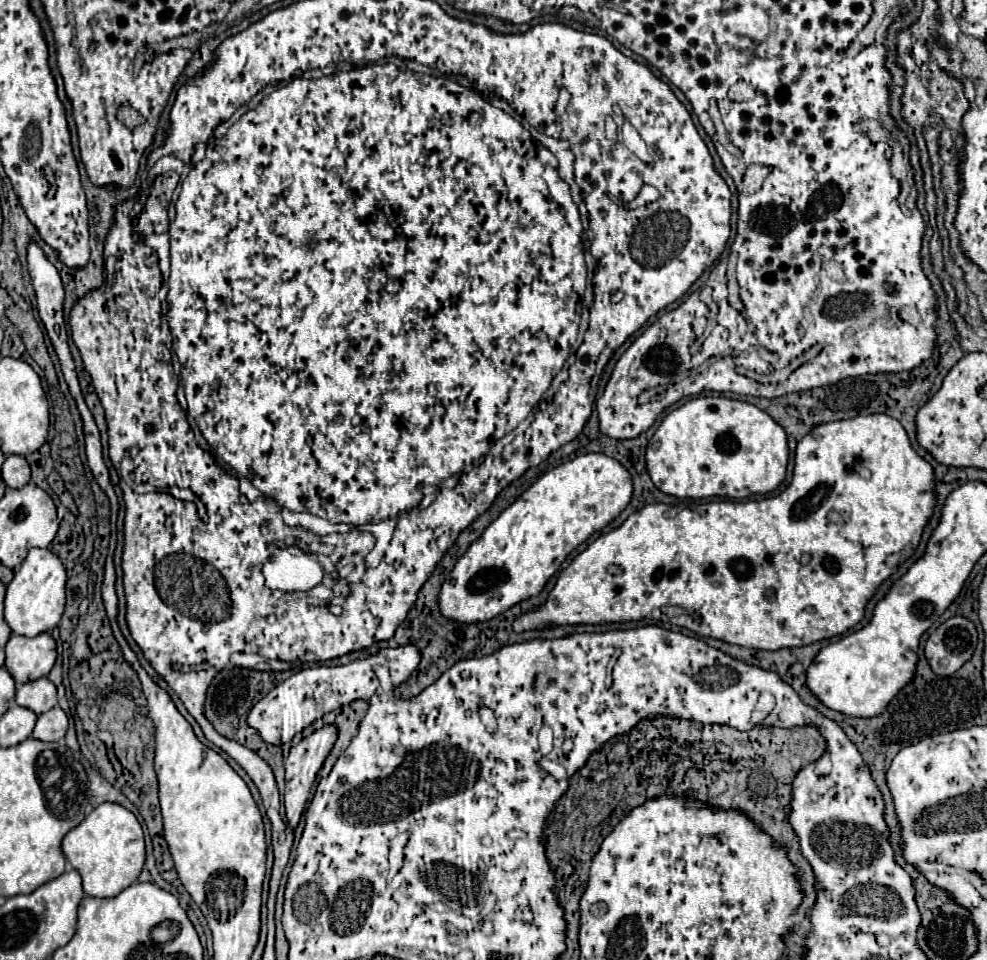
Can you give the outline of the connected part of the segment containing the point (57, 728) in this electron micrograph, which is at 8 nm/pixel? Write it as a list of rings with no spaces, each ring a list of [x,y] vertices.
[[[55,706],[37,718],[31,736],[41,742],[57,742],[65,736],[65,732],[67,732],[67,716],[59,706]]]

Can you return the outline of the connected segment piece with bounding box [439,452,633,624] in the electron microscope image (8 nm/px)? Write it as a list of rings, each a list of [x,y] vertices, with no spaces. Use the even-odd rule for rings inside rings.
[[[591,452],[591,454],[581,454],[581,456],[577,456],[577,458],[573,458],[573,460],[565,462],[565,464],[561,464],[561,466],[549,470],[549,472],[543,474],[531,488],[527,488],[509,508],[505,508],[505,510],[501,512],[501,516],[499,516],[497,520],[493,520],[493,522],[483,530],[481,538],[475,540],[475,542],[467,548],[467,552],[455,562],[453,570],[449,572],[447,580],[443,582],[441,592],[439,592],[439,612],[441,612],[441,616],[447,618],[447,620],[453,620],[453,622],[459,622],[459,624],[485,622],[485,620],[491,620],[491,618],[495,618],[497,614],[509,610],[509,608],[515,606],[517,602],[521,602],[521,600],[525,600],[525,598],[531,598],[531,596],[537,596],[537,594],[543,590],[543,586],[547,584],[547,580],[561,568],[563,560],[565,560],[579,544],[583,544],[593,532],[603,530],[613,518],[617,518],[617,516],[625,510],[625,506],[627,506],[629,500],[631,500],[631,492],[633,492],[633,484],[631,484],[629,472],[625,472],[625,468],[623,468],[617,460],[613,460],[613,458],[605,456],[605,454],[595,454],[595,452]]]

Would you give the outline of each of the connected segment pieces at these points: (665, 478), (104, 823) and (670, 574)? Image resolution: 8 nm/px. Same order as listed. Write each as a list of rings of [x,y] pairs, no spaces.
[[[699,396],[669,412],[645,452],[645,466],[653,484],[675,498],[749,498],[775,490],[787,470],[787,434],[763,410],[753,404]]]
[[[105,802],[97,806],[77,828],[63,838],[63,854],[83,878],[83,890],[95,898],[113,898],[131,886],[145,864],[143,830],[135,814],[119,804]]]
[[[869,414],[869,416],[855,416],[849,420],[821,424],[821,426],[815,426],[797,444],[793,480],[779,496],[763,498],[763,500],[747,500],[747,502],[729,502],[729,500],[703,502],[699,504],[699,512],[687,506],[669,506],[669,504],[643,506],[641,510],[633,512],[619,528],[607,534],[601,534],[583,552],[579,552],[573,558],[573,562],[565,570],[561,570],[547,600],[541,606],[517,616],[513,622],[513,630],[521,634],[525,630],[545,630],[545,628],[567,626],[567,624],[617,624],[617,622],[625,624],[625,622],[653,620],[653,622],[669,622],[669,624],[687,628],[699,636],[723,640],[723,642],[753,648],[753,650],[779,650],[779,648],[807,646],[807,644],[843,634],[863,618],[867,600],[875,594],[877,586],[885,578],[889,578],[897,570],[897,566],[915,552],[921,540],[923,526],[927,524],[933,512],[933,506],[935,506],[933,468],[921,456],[917,456],[917,452],[909,444],[909,438],[903,426],[895,418],[887,414]]]

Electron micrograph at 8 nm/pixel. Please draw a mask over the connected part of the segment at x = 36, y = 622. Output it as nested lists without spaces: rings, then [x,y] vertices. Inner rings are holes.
[[[31,548],[23,564],[15,570],[15,576],[5,594],[5,622],[9,624],[11,632],[33,638],[37,634],[53,630],[63,616],[65,582],[67,576],[59,558],[49,550]]]

